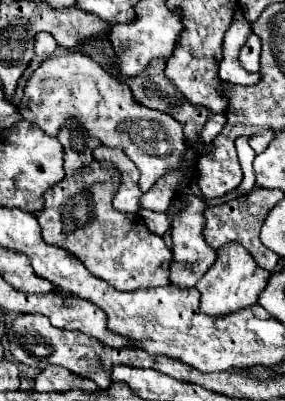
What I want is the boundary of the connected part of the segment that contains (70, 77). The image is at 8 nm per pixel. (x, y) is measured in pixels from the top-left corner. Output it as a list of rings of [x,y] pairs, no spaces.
[[[78,49],[62,57],[52,57],[42,63],[30,77],[24,89],[24,99],[18,105],[24,119],[36,123],[42,131],[56,135],[64,121],[80,121],[88,133],[108,147],[122,147],[140,169],[140,191],[146,193],[160,177],[182,165],[186,141],[182,141],[182,125],[168,113],[144,109],[138,105],[130,89],[116,77],[110,77],[98,63]]]

